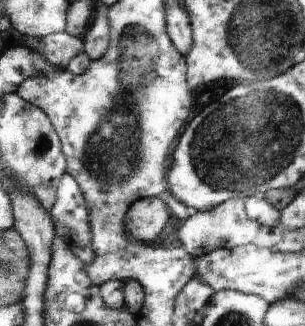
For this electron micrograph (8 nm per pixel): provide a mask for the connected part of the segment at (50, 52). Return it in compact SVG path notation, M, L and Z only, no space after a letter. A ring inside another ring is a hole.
M66 30L44 37L29 37L26 43L59 70L70 68L72 60L84 52L82 39L70 35Z

